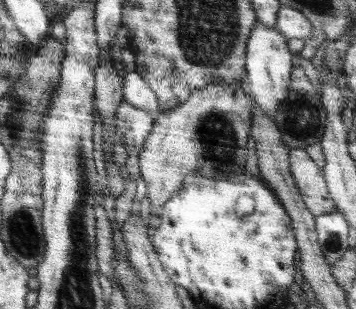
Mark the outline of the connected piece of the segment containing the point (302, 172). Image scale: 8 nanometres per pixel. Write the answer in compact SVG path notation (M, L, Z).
M290 150L290 172L299 189L306 208L317 218L336 210L333 199L327 195L327 187L321 169L309 159L305 150Z

